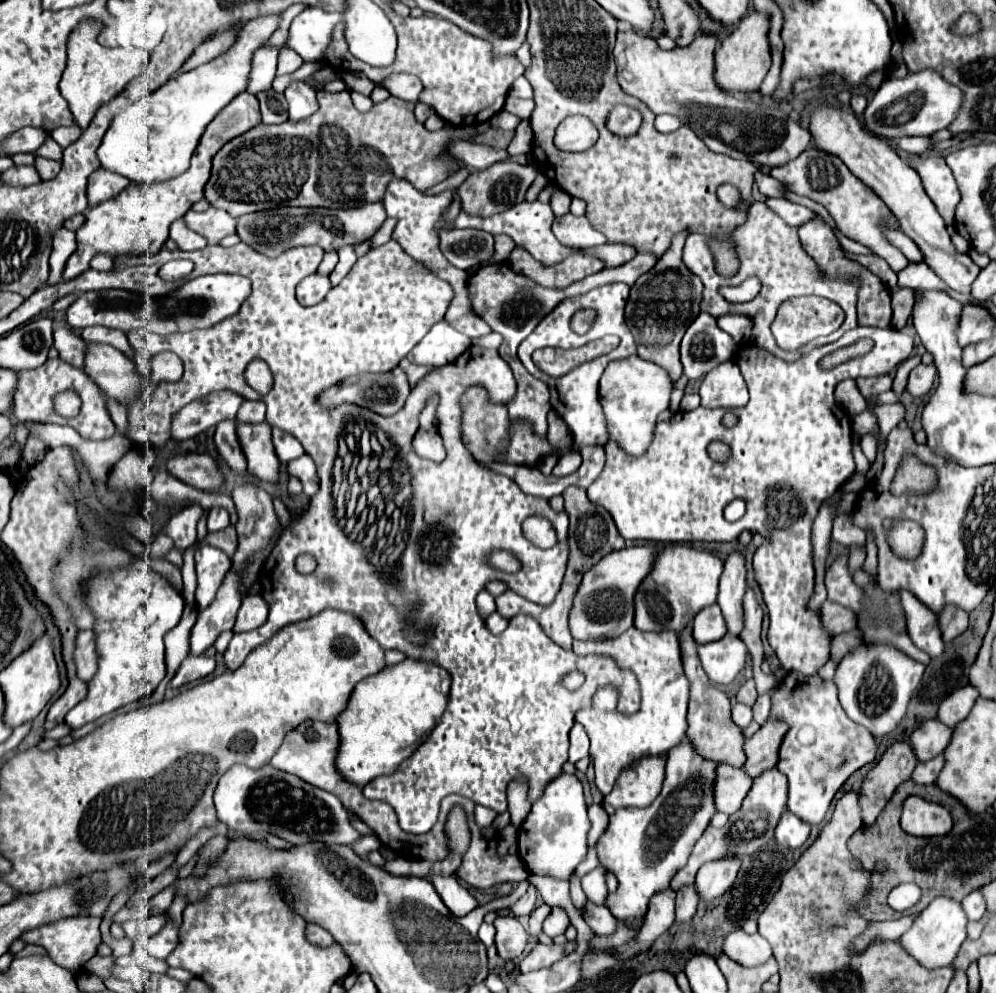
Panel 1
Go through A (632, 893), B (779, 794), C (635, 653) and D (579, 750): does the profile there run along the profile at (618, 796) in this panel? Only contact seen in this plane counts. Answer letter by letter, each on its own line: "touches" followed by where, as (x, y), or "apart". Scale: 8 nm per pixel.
A: touches (657, 795)
B: apart
C: touches (630, 765)
D: apart

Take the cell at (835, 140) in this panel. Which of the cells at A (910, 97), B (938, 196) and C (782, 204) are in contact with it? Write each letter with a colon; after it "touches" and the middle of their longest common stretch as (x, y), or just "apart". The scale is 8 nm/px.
A: touches (872, 132)
B: touches (927, 194)
C: apart

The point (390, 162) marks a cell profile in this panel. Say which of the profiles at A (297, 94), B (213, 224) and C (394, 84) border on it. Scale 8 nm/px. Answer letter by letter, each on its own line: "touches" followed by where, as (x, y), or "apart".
A: touches (313, 113)
B: touches (224, 210)
C: touches (403, 99)

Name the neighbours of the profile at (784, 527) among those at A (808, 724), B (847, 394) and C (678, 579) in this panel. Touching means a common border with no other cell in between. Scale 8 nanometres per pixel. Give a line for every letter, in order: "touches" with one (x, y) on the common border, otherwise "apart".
A: touches (802, 673)
B: touches (835, 397)
C: touches (673, 543)

